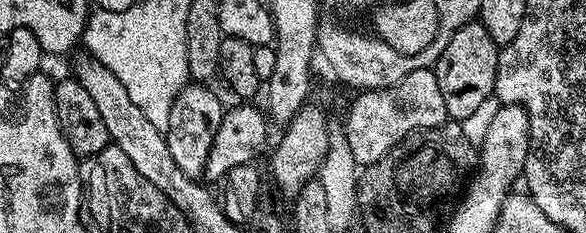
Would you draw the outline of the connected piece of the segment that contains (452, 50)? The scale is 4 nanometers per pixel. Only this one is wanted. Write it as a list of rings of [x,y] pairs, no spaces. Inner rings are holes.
[[[477,19],[450,33],[445,42],[435,64],[439,92],[443,95],[443,103],[447,103],[450,118],[465,123],[468,117],[475,116],[484,107],[488,97],[494,96],[499,46],[493,42],[491,35],[487,35],[487,27],[483,27]]]

